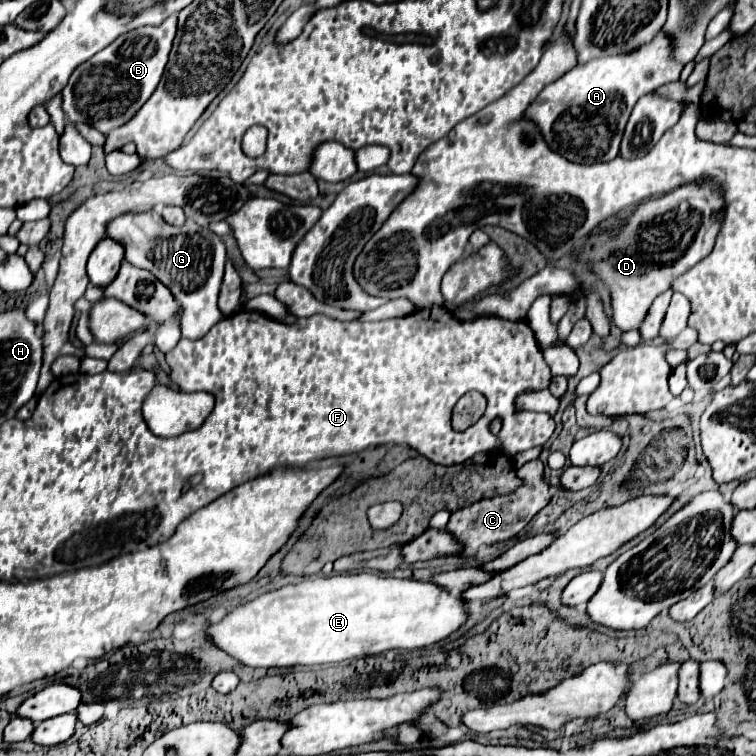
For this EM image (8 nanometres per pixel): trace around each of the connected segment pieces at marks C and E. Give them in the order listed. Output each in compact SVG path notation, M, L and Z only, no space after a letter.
M539 459L525 463L517 469L517 477L523 479L523 485L517 487L513 493L493 499L481 499L469 507L463 507L451 513L447 529L465 543L463 555L475 555L477 549L485 543L499 543L515 537L551 499L549 499L549 483L543 479L543 463Z
M339 573L329 577L305 579L297 585L285 585L277 591L259 595L253 601L237 605L219 623L205 629L207 639L245 667L293 667L339 663L345 659L377 655L387 649L419 649L435 645L459 629L467 619L463 599L447 593L429 581L391 579L373 573Z

